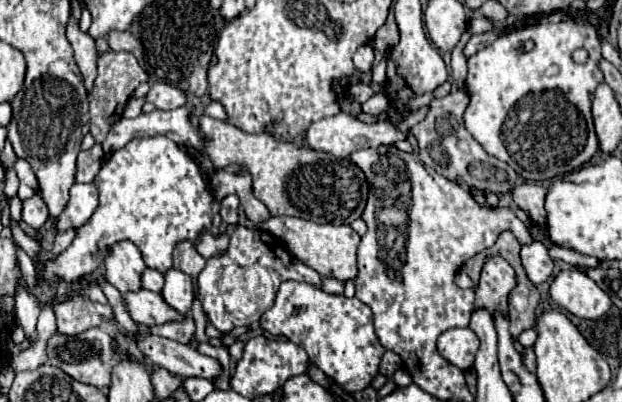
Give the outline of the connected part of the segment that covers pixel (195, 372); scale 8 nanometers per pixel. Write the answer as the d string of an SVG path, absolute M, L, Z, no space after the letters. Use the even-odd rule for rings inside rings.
M139 327L139 333L141 339L137 341L137 347L153 365L165 367L181 377L203 377L209 381L217 381L221 377L221 365L217 359L205 357L189 345L147 335L145 327Z

